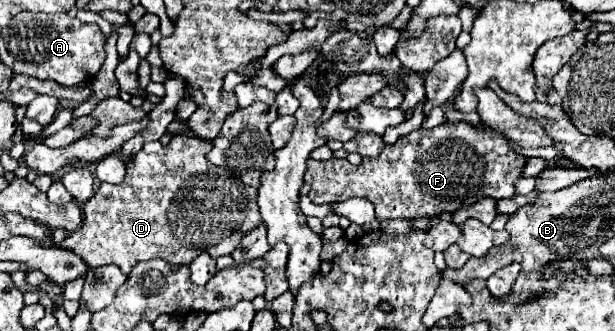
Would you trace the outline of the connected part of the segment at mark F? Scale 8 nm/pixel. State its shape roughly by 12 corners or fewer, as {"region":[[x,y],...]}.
{"region":[[472,124],[414,130],[360,166],[308,160],[314,204],[378,222],[512,198],[526,156]]}

